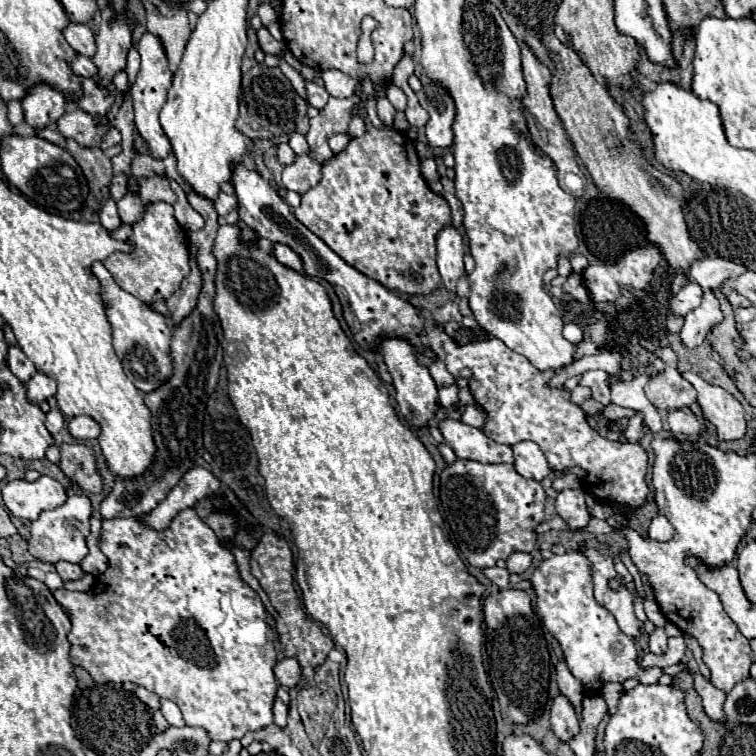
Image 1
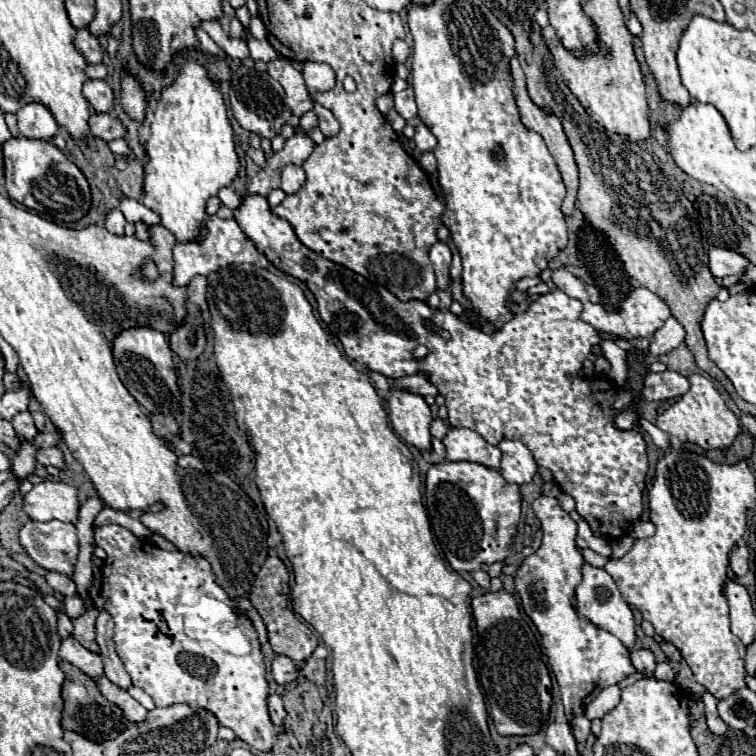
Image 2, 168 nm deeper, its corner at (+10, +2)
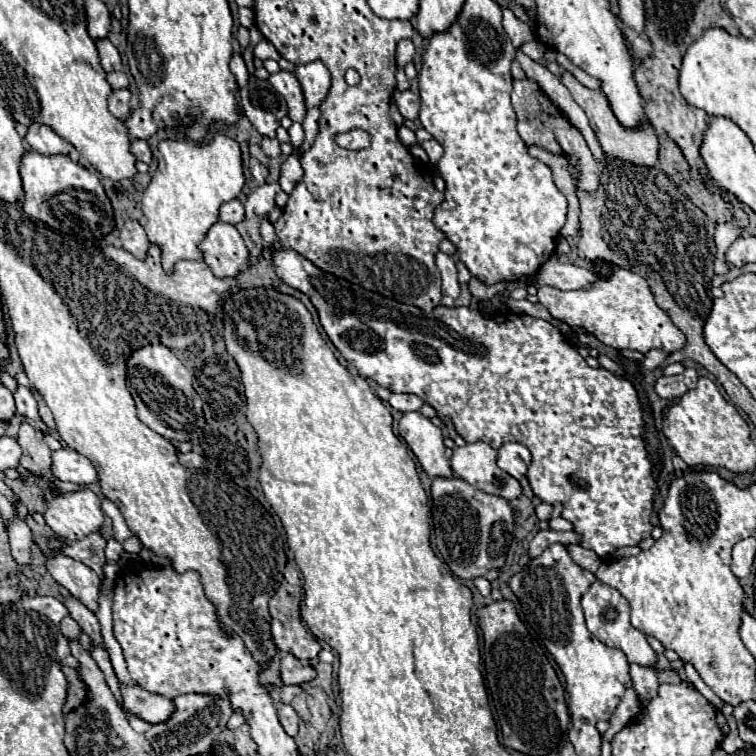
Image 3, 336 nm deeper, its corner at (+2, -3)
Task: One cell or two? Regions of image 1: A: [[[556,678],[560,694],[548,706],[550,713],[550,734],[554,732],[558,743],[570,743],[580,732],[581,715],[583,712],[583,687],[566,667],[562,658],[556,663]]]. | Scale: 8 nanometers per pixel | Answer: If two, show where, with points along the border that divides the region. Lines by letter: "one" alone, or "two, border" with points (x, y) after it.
A: two, border (561, 692), (569, 701), (569, 705), (578, 719)

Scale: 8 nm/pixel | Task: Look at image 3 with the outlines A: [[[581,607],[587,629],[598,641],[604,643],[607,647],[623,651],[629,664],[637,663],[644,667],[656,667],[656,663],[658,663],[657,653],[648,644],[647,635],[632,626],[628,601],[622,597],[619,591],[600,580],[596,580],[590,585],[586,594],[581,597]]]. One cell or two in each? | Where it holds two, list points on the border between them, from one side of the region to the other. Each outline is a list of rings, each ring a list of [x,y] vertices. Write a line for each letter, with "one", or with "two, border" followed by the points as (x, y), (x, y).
A: one

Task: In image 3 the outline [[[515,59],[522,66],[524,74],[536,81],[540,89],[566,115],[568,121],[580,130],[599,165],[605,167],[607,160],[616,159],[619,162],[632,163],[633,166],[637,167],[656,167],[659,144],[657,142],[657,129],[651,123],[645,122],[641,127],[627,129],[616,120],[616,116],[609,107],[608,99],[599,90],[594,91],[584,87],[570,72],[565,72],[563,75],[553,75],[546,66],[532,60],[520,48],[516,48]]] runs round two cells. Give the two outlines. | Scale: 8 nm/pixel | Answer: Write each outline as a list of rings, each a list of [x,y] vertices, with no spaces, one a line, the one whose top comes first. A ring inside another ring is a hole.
[[[516,48],[515,59],[518,60],[524,74],[536,81],[540,89],[552,99],[552,101],[559,107],[560,111],[566,115],[568,121],[572,123],[582,133],[594,159],[599,165],[605,167],[607,158],[600,146],[600,142],[596,138],[596,134],[591,129],[588,116],[585,115],[584,110],[574,101],[572,94],[563,84],[560,75],[553,75],[549,69],[543,64],[532,60],[528,54],[522,52],[520,48]]]
[[[570,72],[563,73],[560,78],[569,90],[569,94],[572,94],[574,101],[580,105],[585,115],[588,116],[590,127],[596,134],[607,160],[616,159],[619,162],[632,163],[633,166],[637,167],[656,167],[659,151],[656,127],[649,122],[645,122],[641,127],[635,127],[634,129],[623,127],[612,113],[608,99],[599,90],[594,91],[584,87]]]

